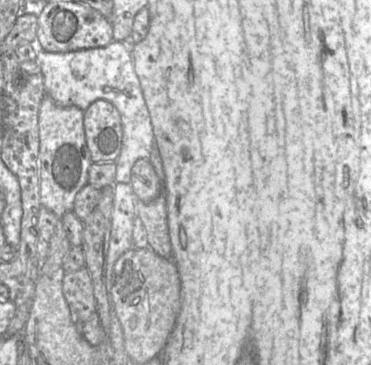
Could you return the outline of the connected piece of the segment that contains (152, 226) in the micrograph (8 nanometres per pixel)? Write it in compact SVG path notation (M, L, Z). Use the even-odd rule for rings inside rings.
M160 195L152 202L136 198L136 216L141 219L147 232L148 246L159 256L172 258L165 195Z

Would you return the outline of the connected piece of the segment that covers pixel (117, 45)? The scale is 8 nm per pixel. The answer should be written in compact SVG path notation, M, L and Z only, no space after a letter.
M131 40L112 41L105 47L70 52L37 53L46 95L62 106L77 106L85 111L94 101L104 99L119 111L123 137L116 163L116 183L130 183L133 165L139 159L149 159L155 145L150 113L144 99L139 78L135 72Z

